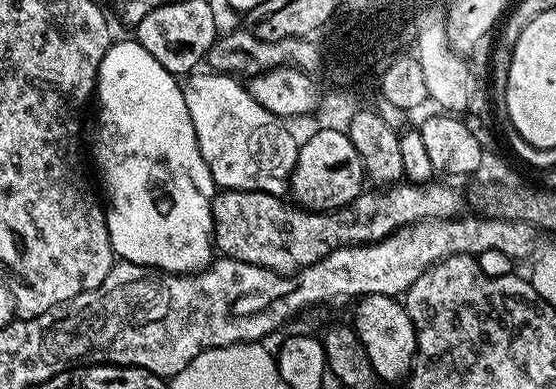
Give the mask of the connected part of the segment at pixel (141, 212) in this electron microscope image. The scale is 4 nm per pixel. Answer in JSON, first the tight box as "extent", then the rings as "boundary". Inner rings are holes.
{"extent":[93,40,215,273],"boundary":[[[114,40],[110,44],[109,50],[103,55],[103,63],[99,63],[97,72],[97,84],[95,86],[95,101],[101,104],[101,129],[97,133],[97,146],[93,149],[93,157],[97,160],[97,169],[101,172],[101,177],[105,180],[105,193],[109,196],[109,205],[105,209],[105,222],[107,231],[111,239],[111,247],[114,254],[122,261],[139,263],[150,269],[159,269],[166,273],[195,273],[210,264],[215,257],[215,240],[213,238],[213,198],[215,196],[215,186],[213,176],[199,151],[199,143],[195,135],[195,127],[191,123],[191,115],[187,111],[185,94],[182,86],[177,85],[178,78],[174,74],[168,73],[152,57],[149,52],[142,47],[137,40],[129,41]]]}

